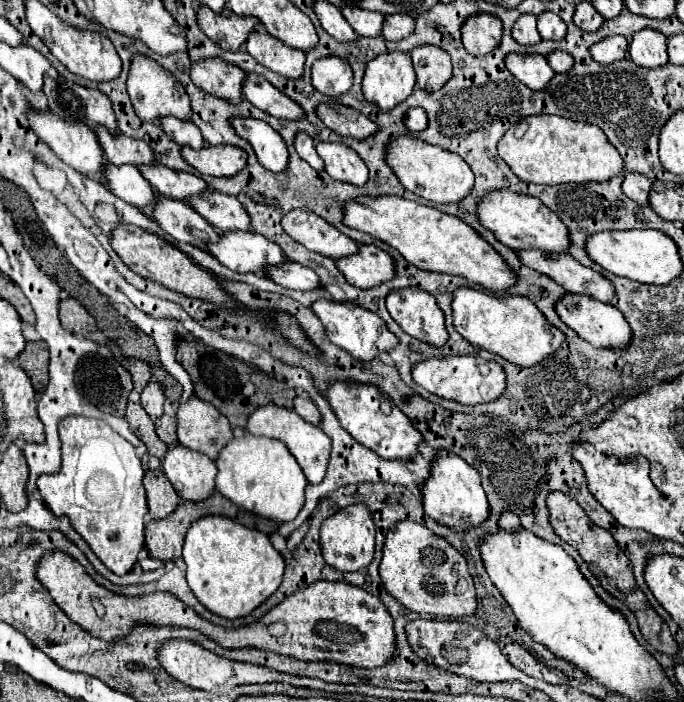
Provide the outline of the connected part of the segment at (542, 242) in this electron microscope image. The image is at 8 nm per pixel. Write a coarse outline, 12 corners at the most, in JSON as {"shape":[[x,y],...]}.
{"shape":[[486,194],[480,222],[512,250],[568,254],[570,232],[540,200]]}

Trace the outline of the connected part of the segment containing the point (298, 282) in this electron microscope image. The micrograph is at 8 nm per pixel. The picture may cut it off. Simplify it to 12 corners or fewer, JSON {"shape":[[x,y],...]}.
{"shape":[[298,262],[268,268],[270,278],[294,290],[318,290],[320,278]]}

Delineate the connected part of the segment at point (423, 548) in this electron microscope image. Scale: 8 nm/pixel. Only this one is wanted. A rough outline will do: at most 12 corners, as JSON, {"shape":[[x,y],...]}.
{"shape":[[402,520],[382,548],[384,590],[412,612],[476,614],[466,558]]}

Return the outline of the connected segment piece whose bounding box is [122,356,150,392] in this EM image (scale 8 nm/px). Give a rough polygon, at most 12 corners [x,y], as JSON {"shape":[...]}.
{"shape":[[124,358],[132,374],[134,390],[142,392],[150,380],[150,366],[144,360]]}

